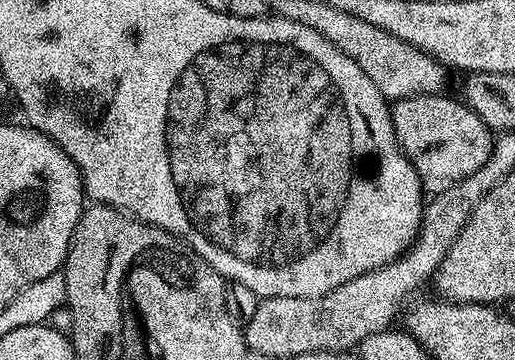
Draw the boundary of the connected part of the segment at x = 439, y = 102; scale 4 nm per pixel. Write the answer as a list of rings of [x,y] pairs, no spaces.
[[[447,93],[405,97],[394,100],[391,107],[399,148],[413,165],[428,196],[441,193],[471,173],[477,173],[477,169],[481,169],[491,156],[493,132],[466,103],[455,99],[450,99]]]

